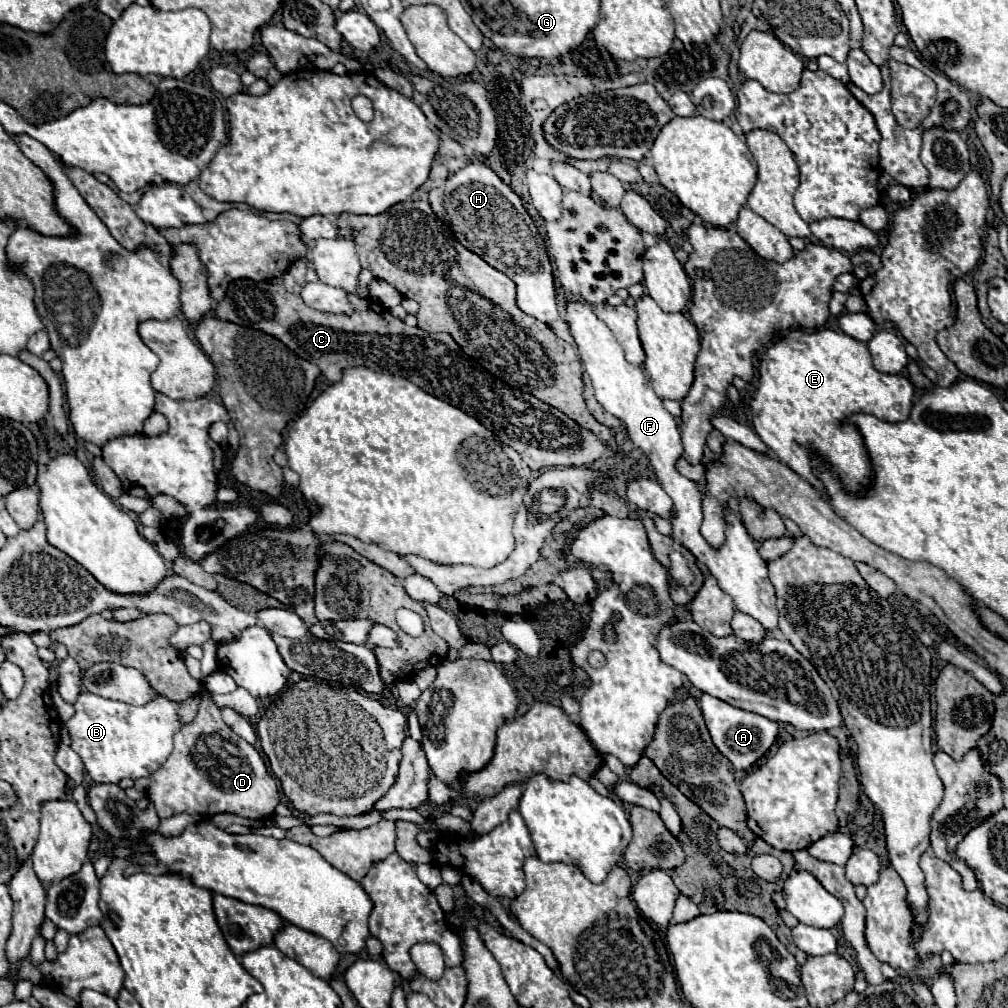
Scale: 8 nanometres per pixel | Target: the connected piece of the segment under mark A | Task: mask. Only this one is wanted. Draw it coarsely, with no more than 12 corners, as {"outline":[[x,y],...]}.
{"outline":[[703,694],[699,706],[717,750],[735,770],[775,742],[777,722]]}

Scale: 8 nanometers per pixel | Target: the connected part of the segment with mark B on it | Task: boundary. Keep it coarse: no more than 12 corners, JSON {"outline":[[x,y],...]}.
{"outline":[[83,690],[67,720],[95,782],[151,776],[181,728],[177,702]]}

